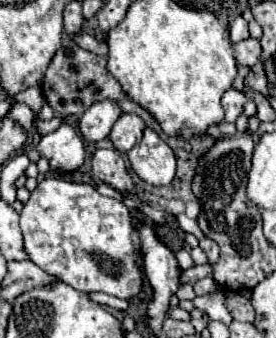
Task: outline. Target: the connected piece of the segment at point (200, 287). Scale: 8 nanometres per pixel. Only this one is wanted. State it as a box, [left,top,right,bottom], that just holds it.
[193,278,217,296]

